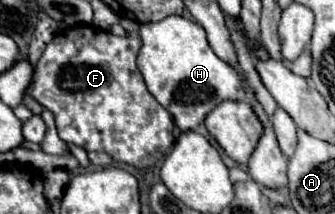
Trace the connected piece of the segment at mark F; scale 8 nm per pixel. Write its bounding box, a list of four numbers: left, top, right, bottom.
[27,24,173,168]

